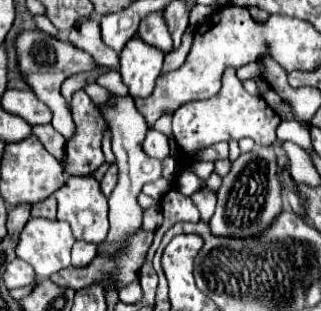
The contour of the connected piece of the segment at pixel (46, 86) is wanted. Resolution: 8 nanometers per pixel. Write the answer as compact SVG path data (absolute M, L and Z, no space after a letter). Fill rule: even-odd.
M23 31L17 39L17 57L19 57L19 67L25 81L31 85L33 93L53 111L53 121L51 121L53 129L61 133L65 141L69 141L74 135L75 124L65 101L61 101L61 93L59 93L61 81L65 81L65 77L75 73L95 71L97 65L93 65L91 57L87 53L81 53L81 49L69 45L67 41L59 41L43 31Z

